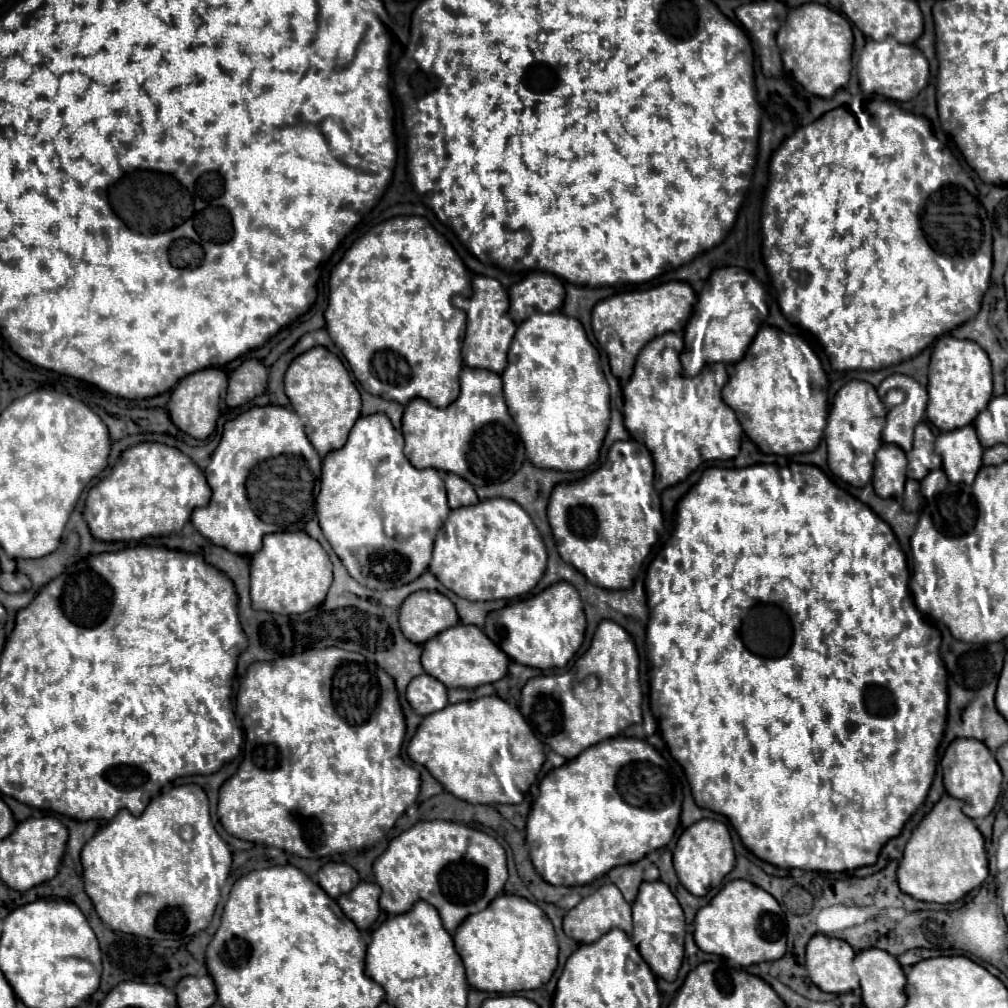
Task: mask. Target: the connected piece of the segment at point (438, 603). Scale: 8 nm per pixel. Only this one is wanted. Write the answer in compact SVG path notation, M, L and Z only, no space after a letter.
M416 591L400 607L400 629L406 639L418 645L456 623L454 603L438 591Z

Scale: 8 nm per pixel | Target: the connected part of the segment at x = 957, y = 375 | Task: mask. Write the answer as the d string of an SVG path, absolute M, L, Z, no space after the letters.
M944 335L936 341L928 367L928 409L926 415L940 431L966 427L974 417L986 409L992 397L992 371L986 351L968 339Z

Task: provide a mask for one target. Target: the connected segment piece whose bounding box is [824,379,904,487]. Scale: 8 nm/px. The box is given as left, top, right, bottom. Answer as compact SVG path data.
M858 379L848 381L836 393L824 429L824 439L828 445L828 467L836 477L840 477L842 481L854 487L864 487L870 483L874 453L882 445L882 425L886 425L888 411L894 405L902 403L902 399L904 399L902 391L898 389L892 389L884 399L880 399L870 383Z

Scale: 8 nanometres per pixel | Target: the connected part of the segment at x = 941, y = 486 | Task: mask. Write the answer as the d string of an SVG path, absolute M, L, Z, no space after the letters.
M942 469L935 470L920 481L921 491L926 498L934 497L941 493L948 485L949 481Z

